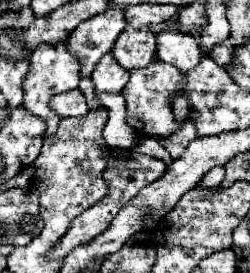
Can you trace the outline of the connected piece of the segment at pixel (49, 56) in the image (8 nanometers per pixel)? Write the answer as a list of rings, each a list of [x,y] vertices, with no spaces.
[[[58,43],[58,45],[40,45],[36,47],[36,51],[30,55],[30,69],[28,73],[24,75],[24,83],[22,83],[22,89],[24,89],[24,103],[22,107],[30,113],[34,113],[36,117],[40,117],[44,123],[46,123],[46,133],[44,137],[52,135],[56,129],[58,129],[58,123],[60,123],[60,117],[50,109],[48,101],[56,95],[56,93],[64,93],[64,91],[70,91],[70,89],[76,89],[78,87],[78,71],[80,71],[80,65],[78,61],[66,51],[66,45],[64,43]]]

